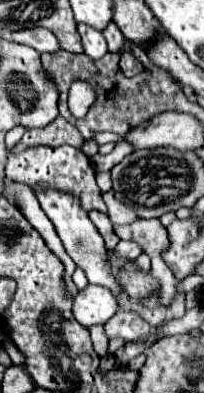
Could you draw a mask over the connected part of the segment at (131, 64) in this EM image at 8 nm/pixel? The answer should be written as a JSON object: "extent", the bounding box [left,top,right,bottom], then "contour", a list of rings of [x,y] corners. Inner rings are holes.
{"extent":[121,50,141,78],"contour":[[[127,50],[127,52],[121,56],[121,70],[123,70],[123,74],[125,74],[127,78],[131,78],[131,76],[135,76],[135,74],[141,72],[141,64],[135,60],[135,56],[131,54],[131,50]]]}

